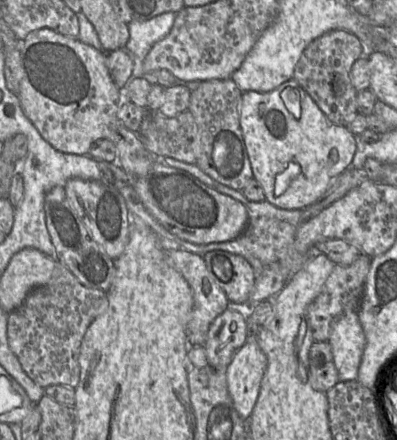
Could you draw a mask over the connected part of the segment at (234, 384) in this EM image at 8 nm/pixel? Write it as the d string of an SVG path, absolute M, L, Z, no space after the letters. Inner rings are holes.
M246 341L226 368L229 395L245 423L256 406L266 368L267 357L258 341Z

